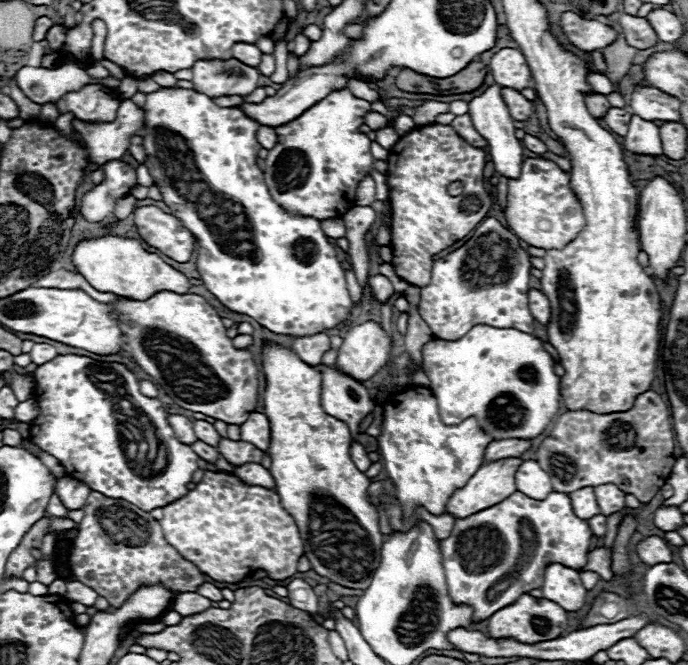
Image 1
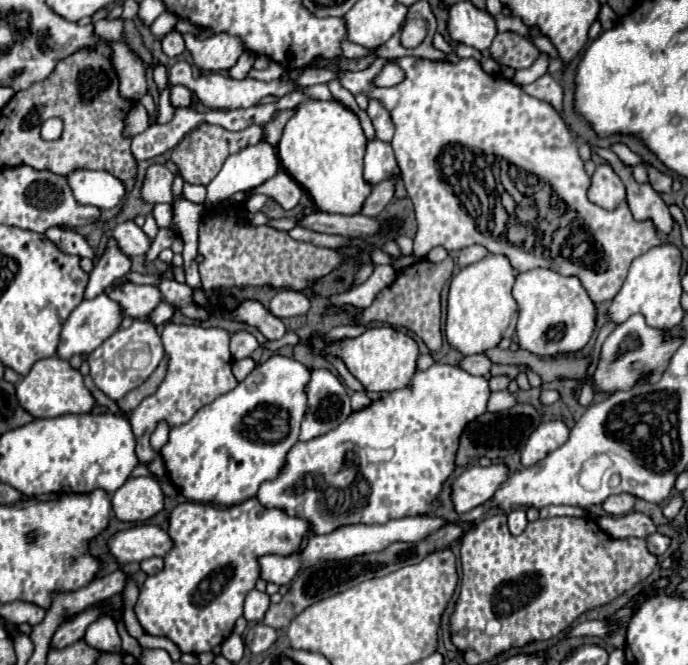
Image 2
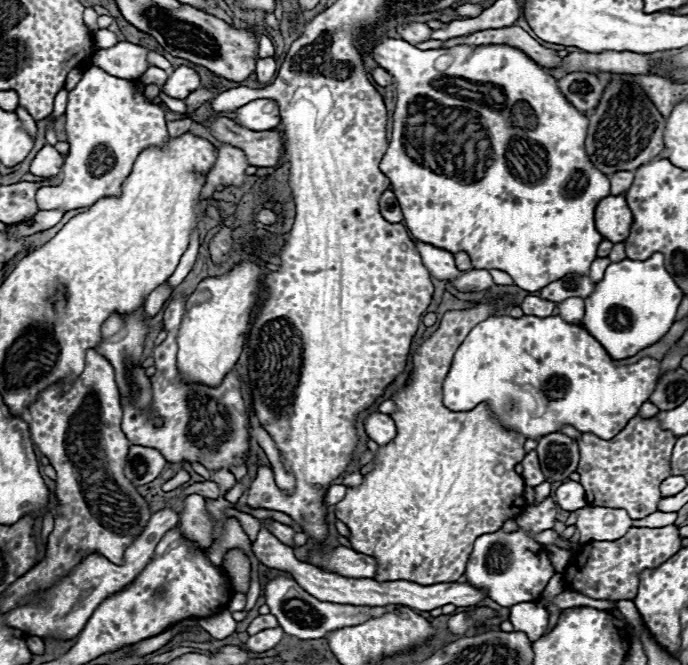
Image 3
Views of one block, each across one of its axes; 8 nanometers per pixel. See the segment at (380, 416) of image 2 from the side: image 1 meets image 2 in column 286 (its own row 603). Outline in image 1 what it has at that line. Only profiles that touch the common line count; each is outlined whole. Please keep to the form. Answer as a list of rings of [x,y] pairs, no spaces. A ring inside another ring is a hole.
[[[516,490],[496,506],[480,510],[468,518],[458,518],[450,536],[440,542],[448,594],[452,602],[466,604],[474,610],[474,622],[482,622],[500,608],[514,604],[522,594],[540,588],[544,578],[544,568],[550,562],[562,562],[562,566],[570,566],[572,570],[582,570],[588,560],[590,540],[592,540],[592,530],[586,520],[574,514],[568,494],[550,492],[544,500],[532,500]]]

